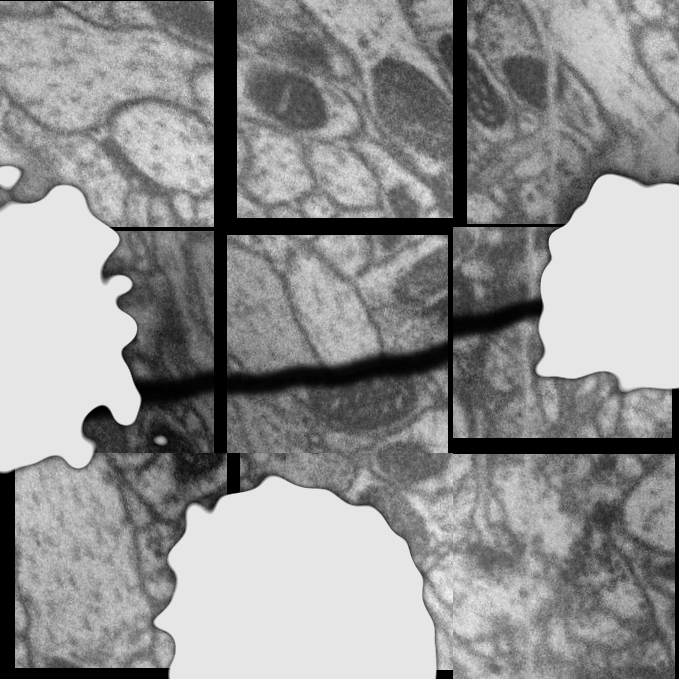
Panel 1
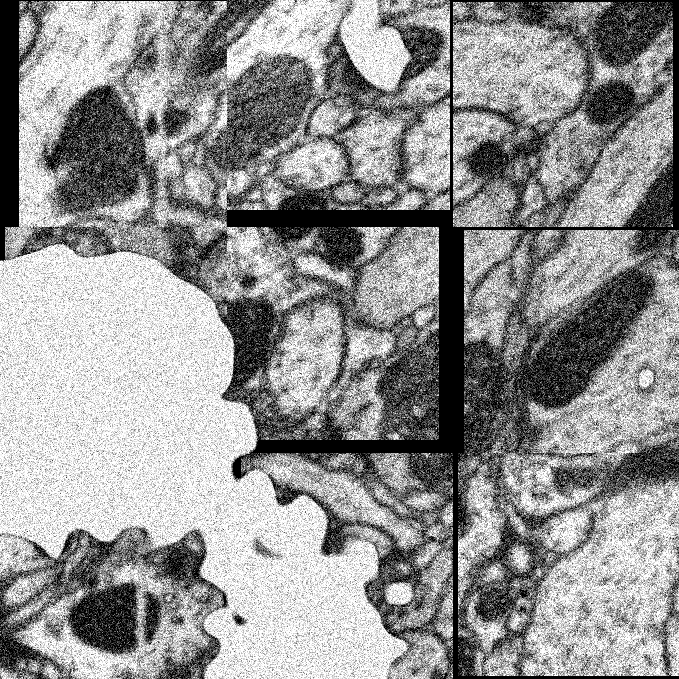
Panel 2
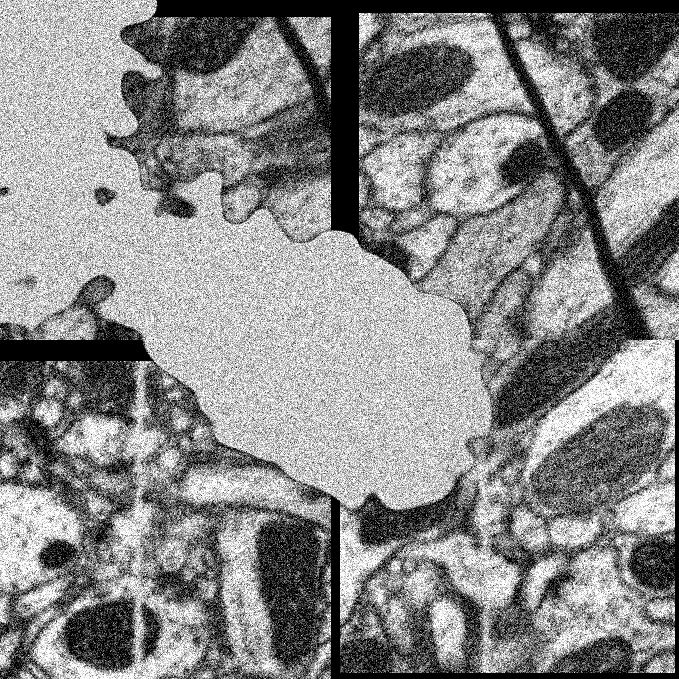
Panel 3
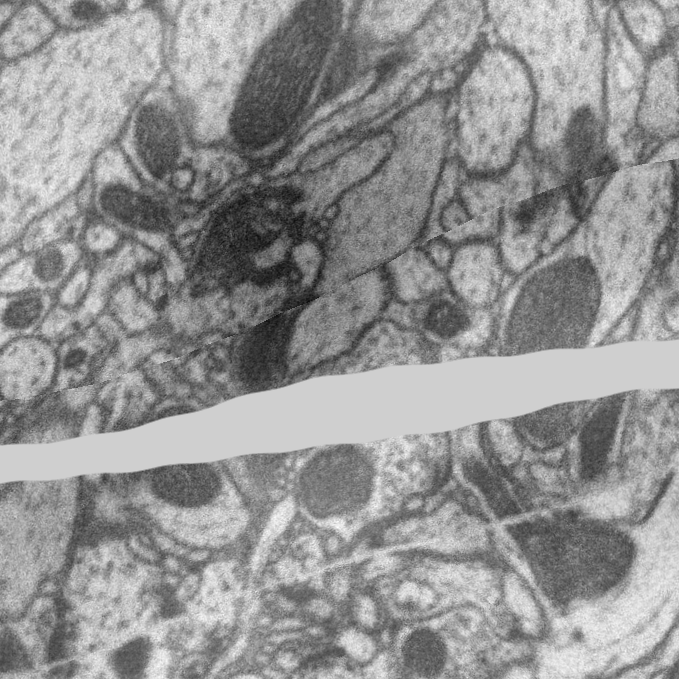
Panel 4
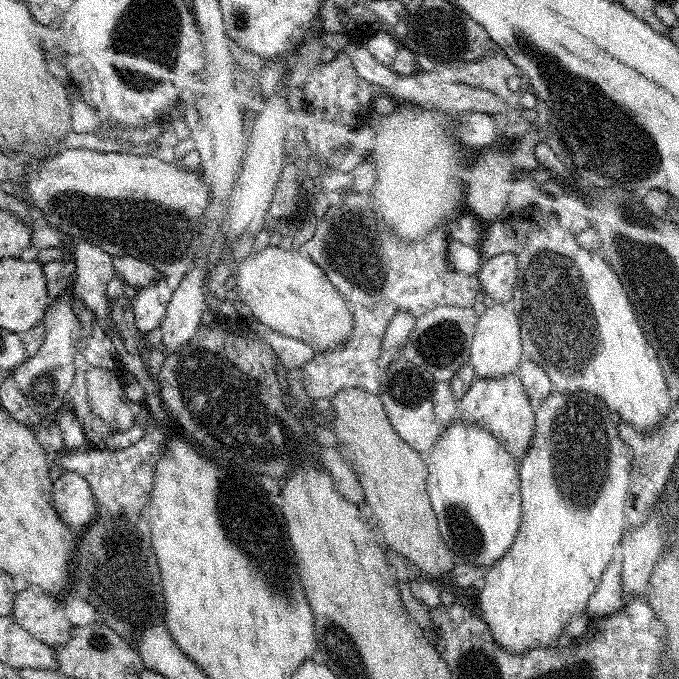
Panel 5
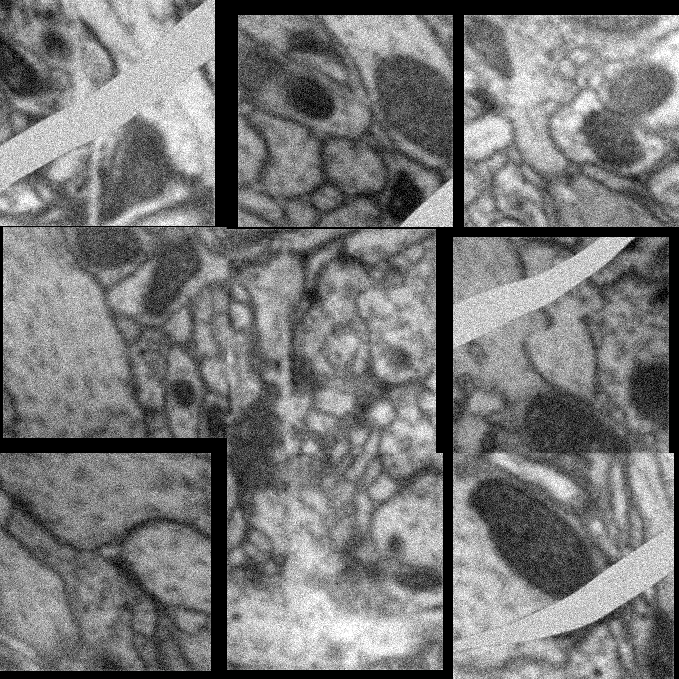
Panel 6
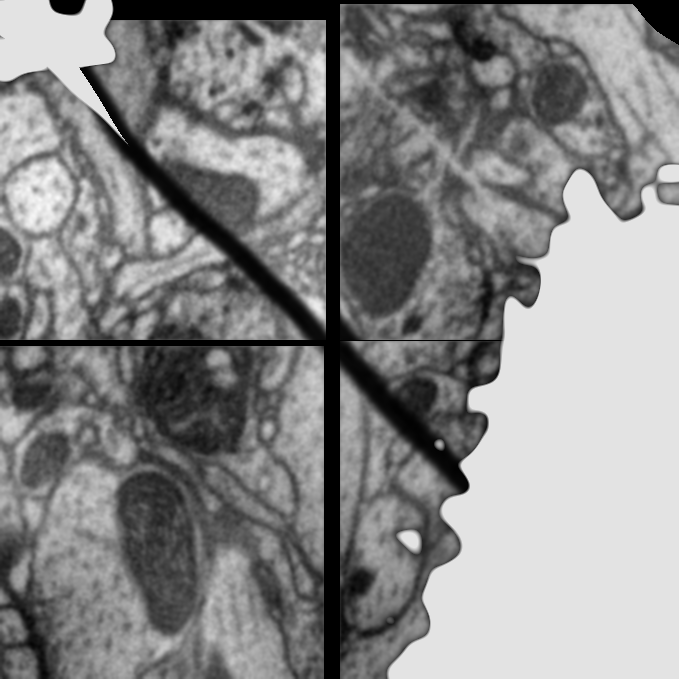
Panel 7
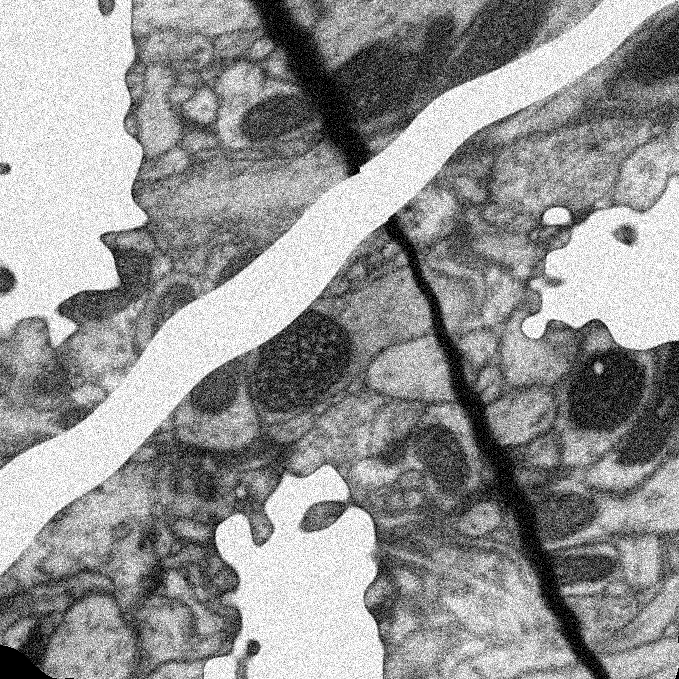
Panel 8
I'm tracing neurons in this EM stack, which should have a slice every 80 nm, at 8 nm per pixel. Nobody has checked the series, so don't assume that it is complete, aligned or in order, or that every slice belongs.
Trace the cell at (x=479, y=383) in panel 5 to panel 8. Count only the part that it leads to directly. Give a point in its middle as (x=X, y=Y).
(x=531, y=348)

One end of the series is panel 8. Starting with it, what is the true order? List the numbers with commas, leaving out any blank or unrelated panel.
8, 1, 6, 4, 7, 2, 3, 5

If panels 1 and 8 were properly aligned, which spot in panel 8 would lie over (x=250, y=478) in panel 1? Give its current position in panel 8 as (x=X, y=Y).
(x=213, y=159)

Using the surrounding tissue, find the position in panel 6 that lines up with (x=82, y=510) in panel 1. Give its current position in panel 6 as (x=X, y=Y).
(x=69, y=324)

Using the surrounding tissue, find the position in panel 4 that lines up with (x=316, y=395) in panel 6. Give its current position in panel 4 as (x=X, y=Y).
(x=361, y=584)

